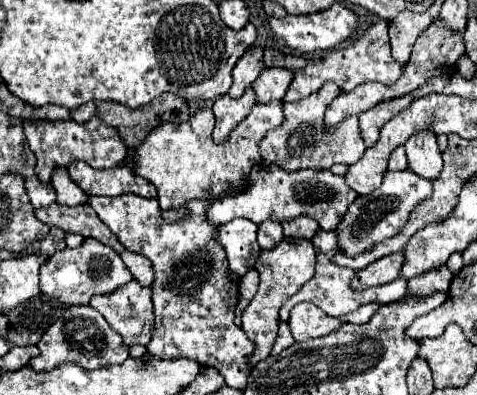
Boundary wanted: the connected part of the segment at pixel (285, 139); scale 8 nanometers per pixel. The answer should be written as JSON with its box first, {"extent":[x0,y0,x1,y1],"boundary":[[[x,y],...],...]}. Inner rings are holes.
{"extent":[260,82,366,172],"boundary":[[[326,82],[316,94],[310,94],[304,100],[298,100],[294,104],[284,104],[284,122],[266,132],[266,136],[260,142],[260,154],[264,160],[274,162],[286,172],[302,170],[302,168],[314,168],[314,170],[328,170],[334,164],[354,164],[362,158],[366,146],[360,138],[360,126],[358,118],[346,118],[342,120],[332,134],[324,134],[324,110],[326,106],[340,94],[340,88],[334,82]]]}

